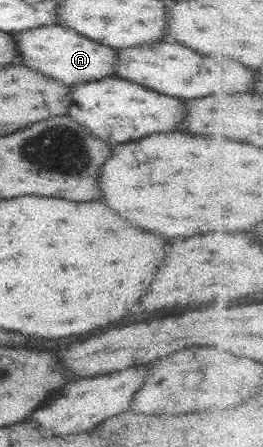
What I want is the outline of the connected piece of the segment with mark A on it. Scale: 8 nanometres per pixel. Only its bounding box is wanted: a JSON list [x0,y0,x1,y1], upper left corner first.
[16,24,114,85]

